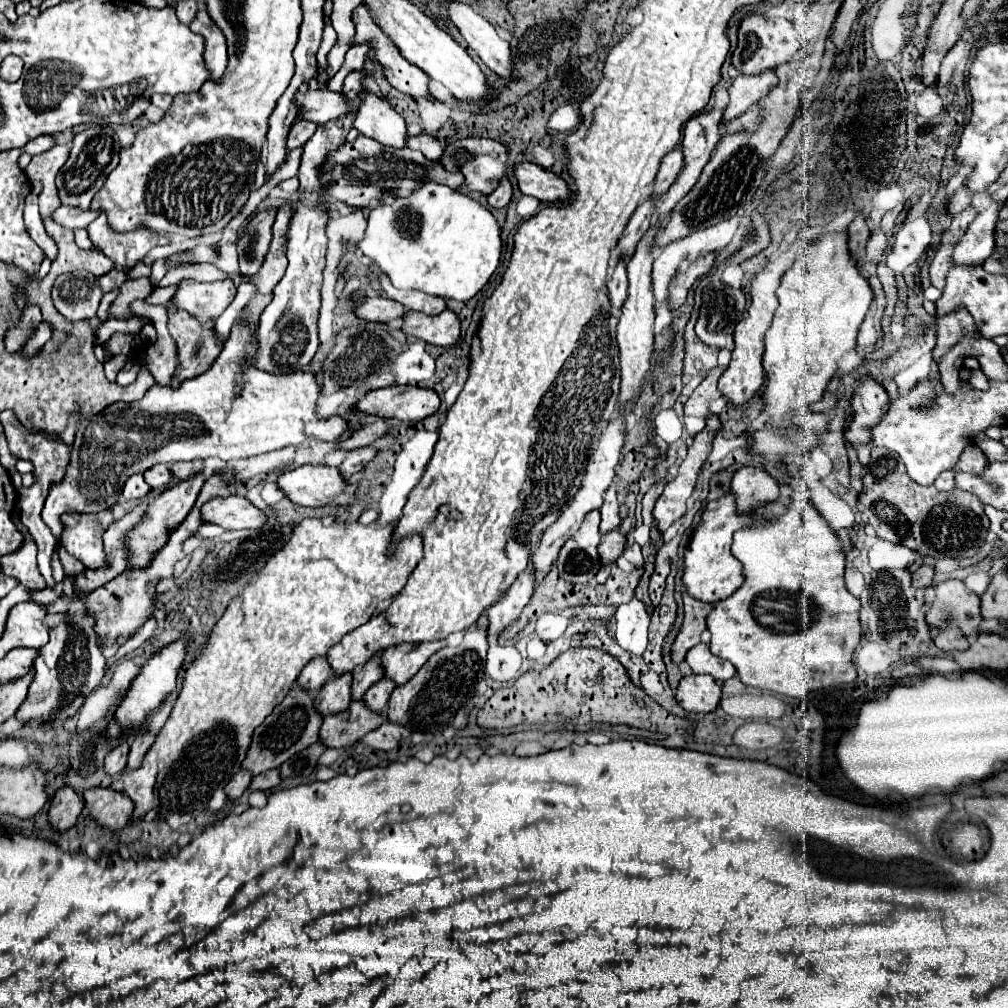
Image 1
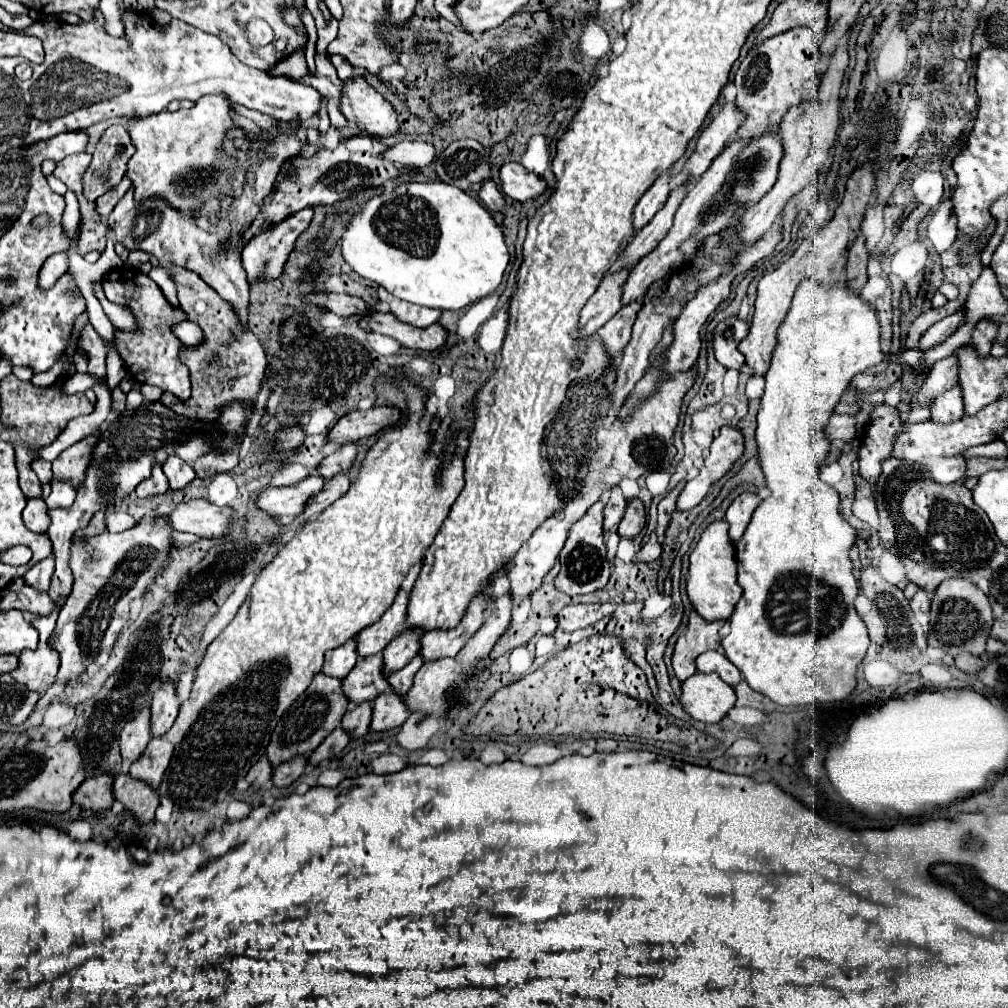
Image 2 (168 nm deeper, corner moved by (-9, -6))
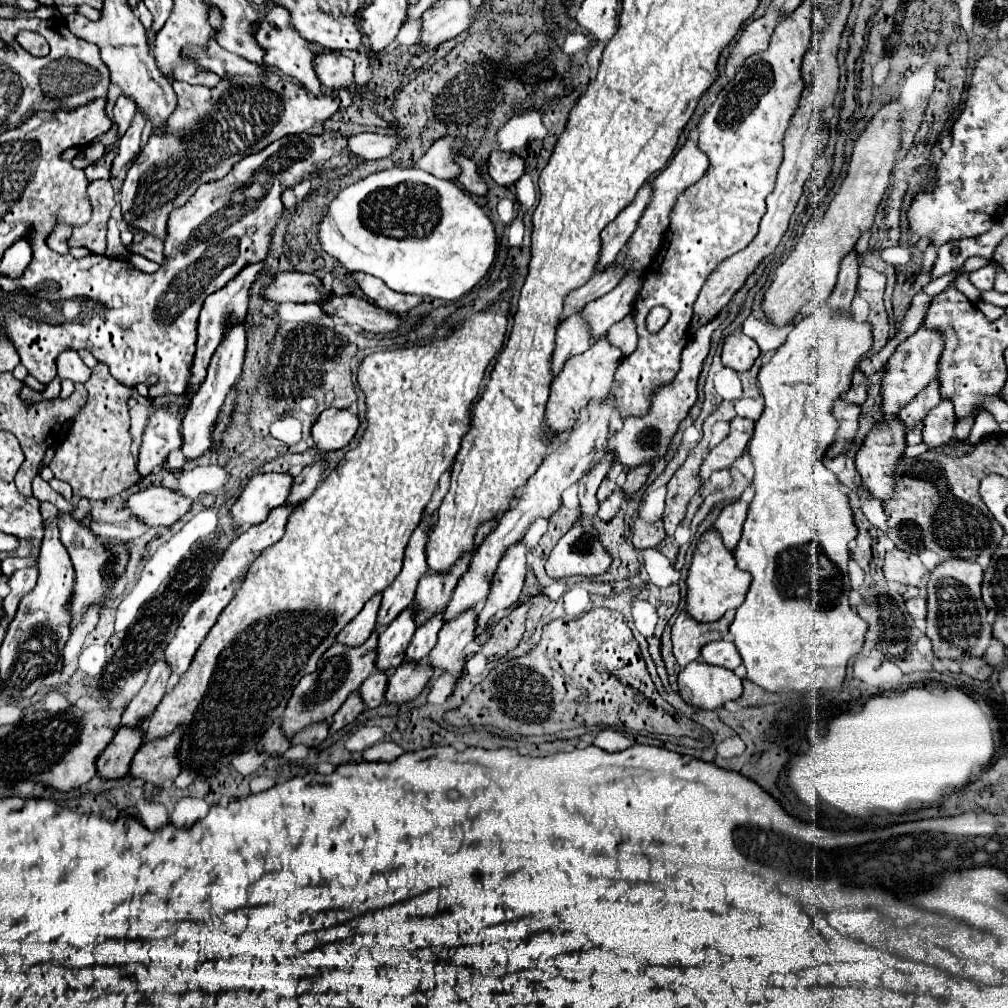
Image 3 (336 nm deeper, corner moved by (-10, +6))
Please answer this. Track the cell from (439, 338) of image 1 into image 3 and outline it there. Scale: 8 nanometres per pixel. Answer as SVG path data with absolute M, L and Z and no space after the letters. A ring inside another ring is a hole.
M329 294L323 302L319 302L321 310L329 316L343 318L347 324L355 324L365 332L391 332L397 330L401 320L395 314L387 314L365 298L357 298L353 294L337 296Z

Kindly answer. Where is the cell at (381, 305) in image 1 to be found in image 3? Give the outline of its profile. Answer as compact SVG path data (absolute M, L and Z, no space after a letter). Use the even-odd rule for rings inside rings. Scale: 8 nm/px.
M279 272L263 288L263 298L271 302L317 302L325 300L329 292L321 286L313 274L303 272Z

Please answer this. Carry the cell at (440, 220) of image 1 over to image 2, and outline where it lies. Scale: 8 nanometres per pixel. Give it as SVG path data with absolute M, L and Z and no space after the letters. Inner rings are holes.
M402 182L394 188L394 192L390 194L380 194L380 196L374 196L366 206L364 210L356 212L344 234L342 234L342 240L340 240L340 246L342 246L342 256L344 260L352 266L352 270L356 274L360 274L362 278L368 278L368 280L374 280L376 284L388 288L388 292L392 292L396 298L400 300L406 300L406 302L412 302L412 304L420 304L420 306L428 306L428 308L440 308L440 310L462 310L462 308L468 308L472 304L476 304L478 300L490 296L502 282L502 274L508 266L508 248L504 244L504 236L502 236L502 230L500 226L494 222L492 214L472 196L468 196L466 192L462 192L460 188L452 186L452 184L444 184L444 182Z

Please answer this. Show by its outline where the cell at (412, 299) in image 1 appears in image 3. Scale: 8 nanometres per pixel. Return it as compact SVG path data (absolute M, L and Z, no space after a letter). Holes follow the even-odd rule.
M351 272L351 278L361 288L361 292L369 298L369 302L377 304L379 308L383 308L387 312L405 314L407 310L411 310L413 306L417 306L423 300L421 296L413 296L413 294L397 294L397 292L389 290L383 280L369 276L365 272Z

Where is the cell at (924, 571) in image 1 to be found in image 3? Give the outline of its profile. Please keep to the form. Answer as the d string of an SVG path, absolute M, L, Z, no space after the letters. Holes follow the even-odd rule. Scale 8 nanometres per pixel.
M913 598L913 600L907 600L905 606L907 606L909 616L915 618L915 620L925 618L925 614L927 614L927 610L925 610L925 598Z

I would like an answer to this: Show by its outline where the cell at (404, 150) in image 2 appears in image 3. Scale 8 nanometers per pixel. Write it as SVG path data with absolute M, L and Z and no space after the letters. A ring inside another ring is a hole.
M353 134L347 138L347 148L357 158L377 160L389 156L401 140L397 136L381 136L381 134Z

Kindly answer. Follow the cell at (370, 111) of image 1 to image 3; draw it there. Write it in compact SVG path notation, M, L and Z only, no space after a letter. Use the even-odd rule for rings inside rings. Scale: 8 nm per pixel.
M321 52L313 58L313 70L321 80L325 92L333 92L339 88L349 88L357 94L357 84L353 80L353 60L343 56L341 52Z

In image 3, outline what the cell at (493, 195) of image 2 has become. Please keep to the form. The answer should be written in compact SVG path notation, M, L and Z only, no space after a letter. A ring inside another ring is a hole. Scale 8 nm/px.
M455 156L457 164L461 166L461 174L457 176L457 182L461 188L465 188L465 192L469 194L477 194L477 196L485 196L487 186L481 178L481 174L477 172L477 164L471 158L465 156Z

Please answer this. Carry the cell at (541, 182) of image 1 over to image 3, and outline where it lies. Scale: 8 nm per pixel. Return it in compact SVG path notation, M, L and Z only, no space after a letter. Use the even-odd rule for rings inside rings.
M495 150L489 154L489 176L501 186L513 186L525 174L525 160L511 152Z

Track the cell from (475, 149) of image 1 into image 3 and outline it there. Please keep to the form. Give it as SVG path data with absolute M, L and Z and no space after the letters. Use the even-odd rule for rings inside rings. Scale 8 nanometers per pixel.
M441 138L419 160L413 162L413 168L425 170L443 180L455 180L461 168L455 164L453 156L457 156L455 150L461 146L463 142L459 138Z

